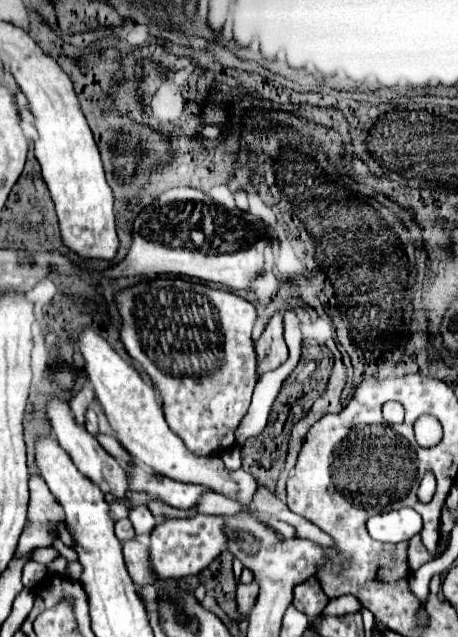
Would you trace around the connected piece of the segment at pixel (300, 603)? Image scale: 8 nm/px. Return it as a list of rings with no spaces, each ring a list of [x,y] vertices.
[[[309,578],[301,584],[297,584],[293,594],[295,594],[293,596],[293,606],[299,612],[303,612],[305,616],[309,616],[309,620],[317,618],[329,602],[329,598],[325,596],[325,592],[321,588],[321,582],[317,578]]]

